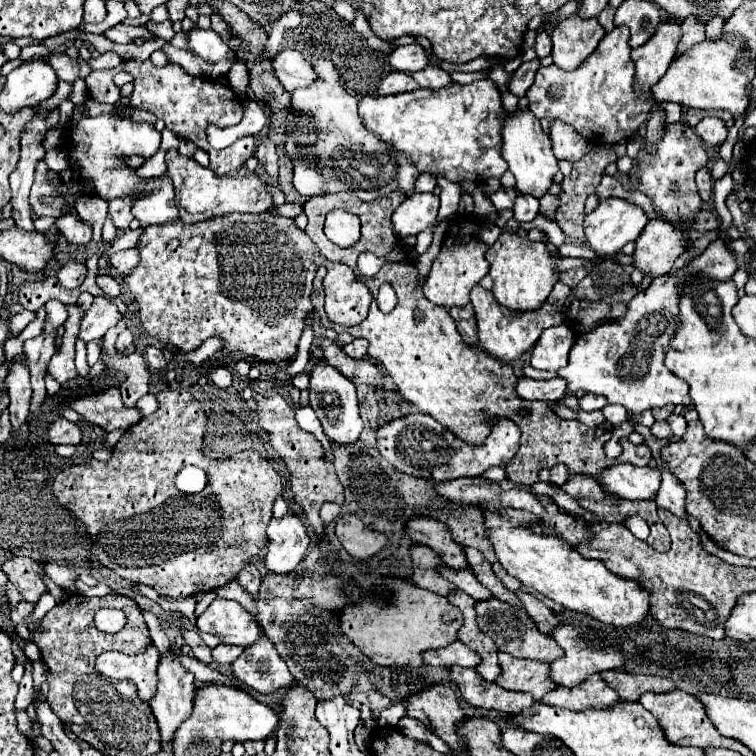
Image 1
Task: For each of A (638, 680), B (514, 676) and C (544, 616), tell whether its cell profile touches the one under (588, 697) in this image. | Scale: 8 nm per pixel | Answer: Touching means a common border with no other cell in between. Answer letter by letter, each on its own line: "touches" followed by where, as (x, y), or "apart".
A: touches (609, 685)
B: touches (547, 691)
C: apart

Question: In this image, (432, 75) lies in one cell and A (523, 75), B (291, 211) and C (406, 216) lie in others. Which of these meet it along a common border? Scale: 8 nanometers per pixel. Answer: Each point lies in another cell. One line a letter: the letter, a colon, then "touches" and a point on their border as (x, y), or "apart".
A: apart
B: apart
C: apart

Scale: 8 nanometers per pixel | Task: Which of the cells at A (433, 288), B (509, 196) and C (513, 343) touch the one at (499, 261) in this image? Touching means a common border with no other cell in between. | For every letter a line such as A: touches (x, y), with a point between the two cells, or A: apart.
A: touches (487, 261)
B: apart
C: touches (514, 309)

